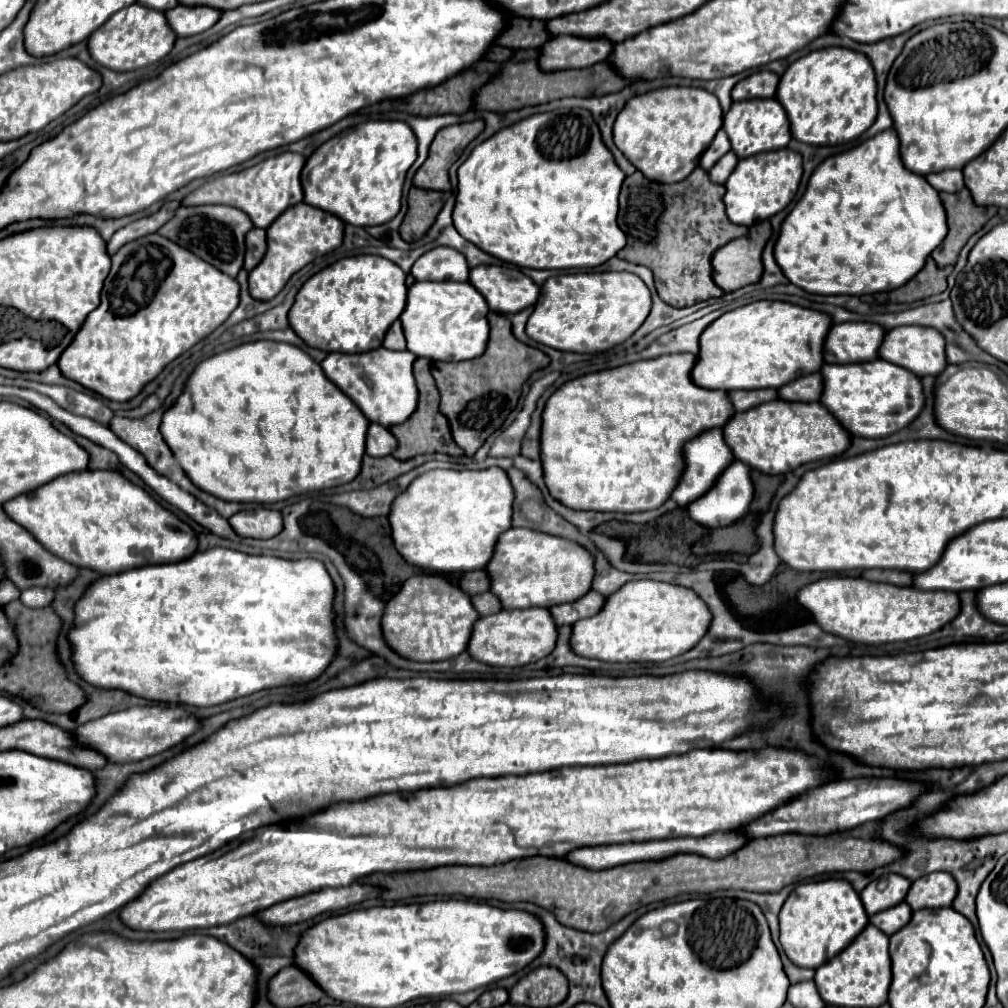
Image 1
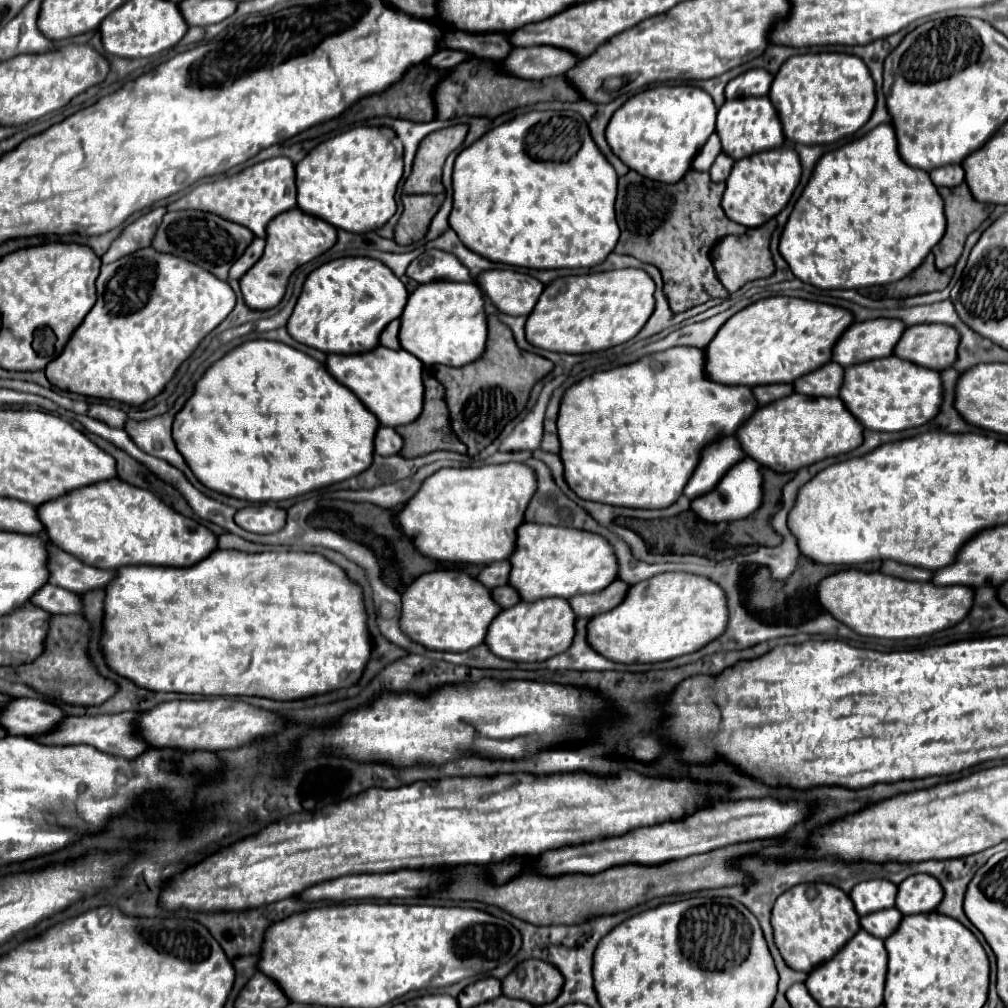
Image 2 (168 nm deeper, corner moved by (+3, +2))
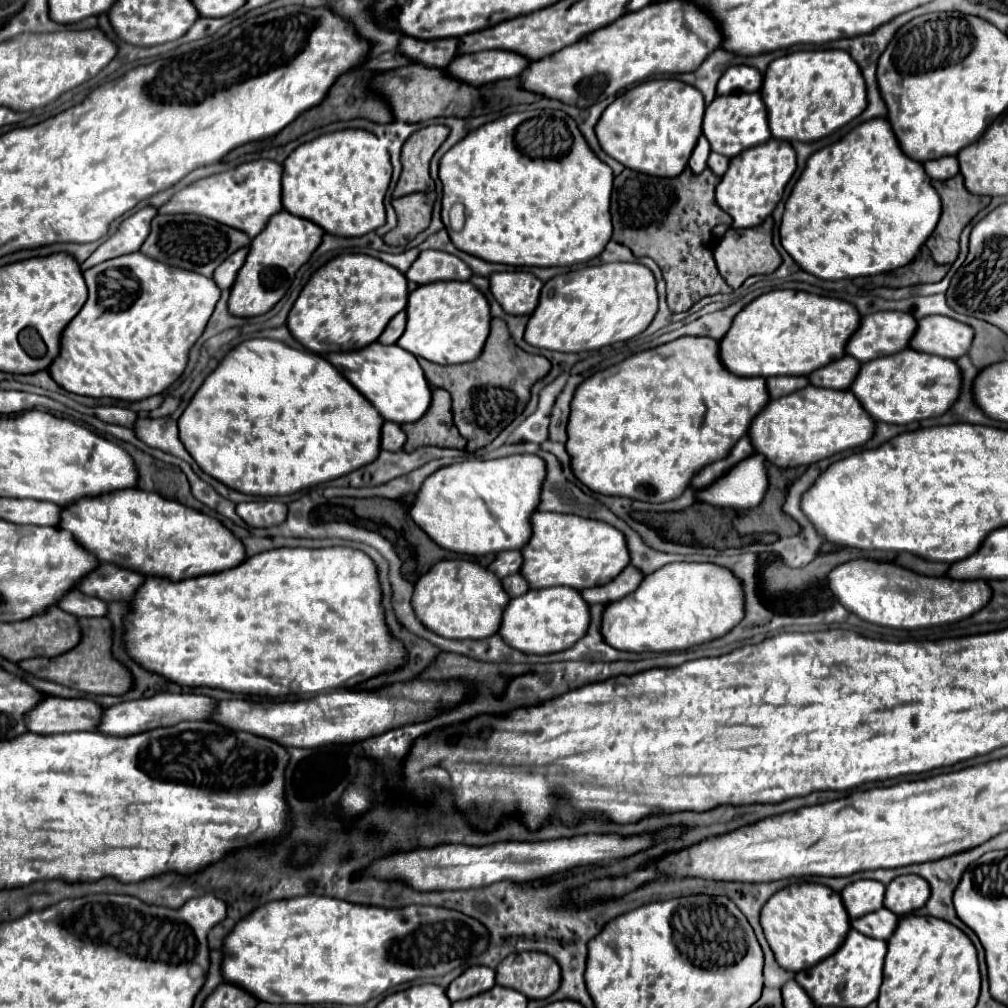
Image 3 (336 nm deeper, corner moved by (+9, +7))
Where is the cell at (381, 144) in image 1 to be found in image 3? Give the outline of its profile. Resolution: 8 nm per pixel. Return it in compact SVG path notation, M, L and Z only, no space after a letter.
M345 129L321 135L299 145L283 161L283 209L319 225L337 237L361 237L385 225L385 191L391 181L387 149L363 129Z

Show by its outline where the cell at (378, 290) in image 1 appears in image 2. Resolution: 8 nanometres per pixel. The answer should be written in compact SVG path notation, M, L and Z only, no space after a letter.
M363 256L337 258L307 276L287 330L297 342L325 354L361 354L379 346L383 328L401 316L405 302L407 288L383 262Z

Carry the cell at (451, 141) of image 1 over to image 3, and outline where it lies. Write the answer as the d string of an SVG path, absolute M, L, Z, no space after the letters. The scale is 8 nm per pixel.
M429 125L413 133L401 149L401 177L393 191L393 197L403 197L415 191L429 191L433 181L429 177L429 161L433 153L447 139L449 129L445 125Z

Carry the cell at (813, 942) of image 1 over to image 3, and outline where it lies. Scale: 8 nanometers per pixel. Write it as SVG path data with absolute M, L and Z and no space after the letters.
M795 883L777 891L765 903L765 909L761 911L761 927L775 961L785 971L799 973L835 953L835 949L845 941L851 921L837 891L817 883Z

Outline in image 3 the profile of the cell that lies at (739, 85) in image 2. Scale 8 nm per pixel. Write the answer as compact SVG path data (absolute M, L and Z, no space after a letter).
M747 65L729 67L721 75L721 81L717 83L717 95L759 91L761 89L761 81L763 81L763 77L755 67L747 67Z

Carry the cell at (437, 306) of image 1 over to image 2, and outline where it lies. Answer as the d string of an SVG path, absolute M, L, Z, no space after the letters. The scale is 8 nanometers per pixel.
M437 280L419 284L401 314L401 348L417 356L425 366L465 366L477 360L487 340L485 302L475 284Z

